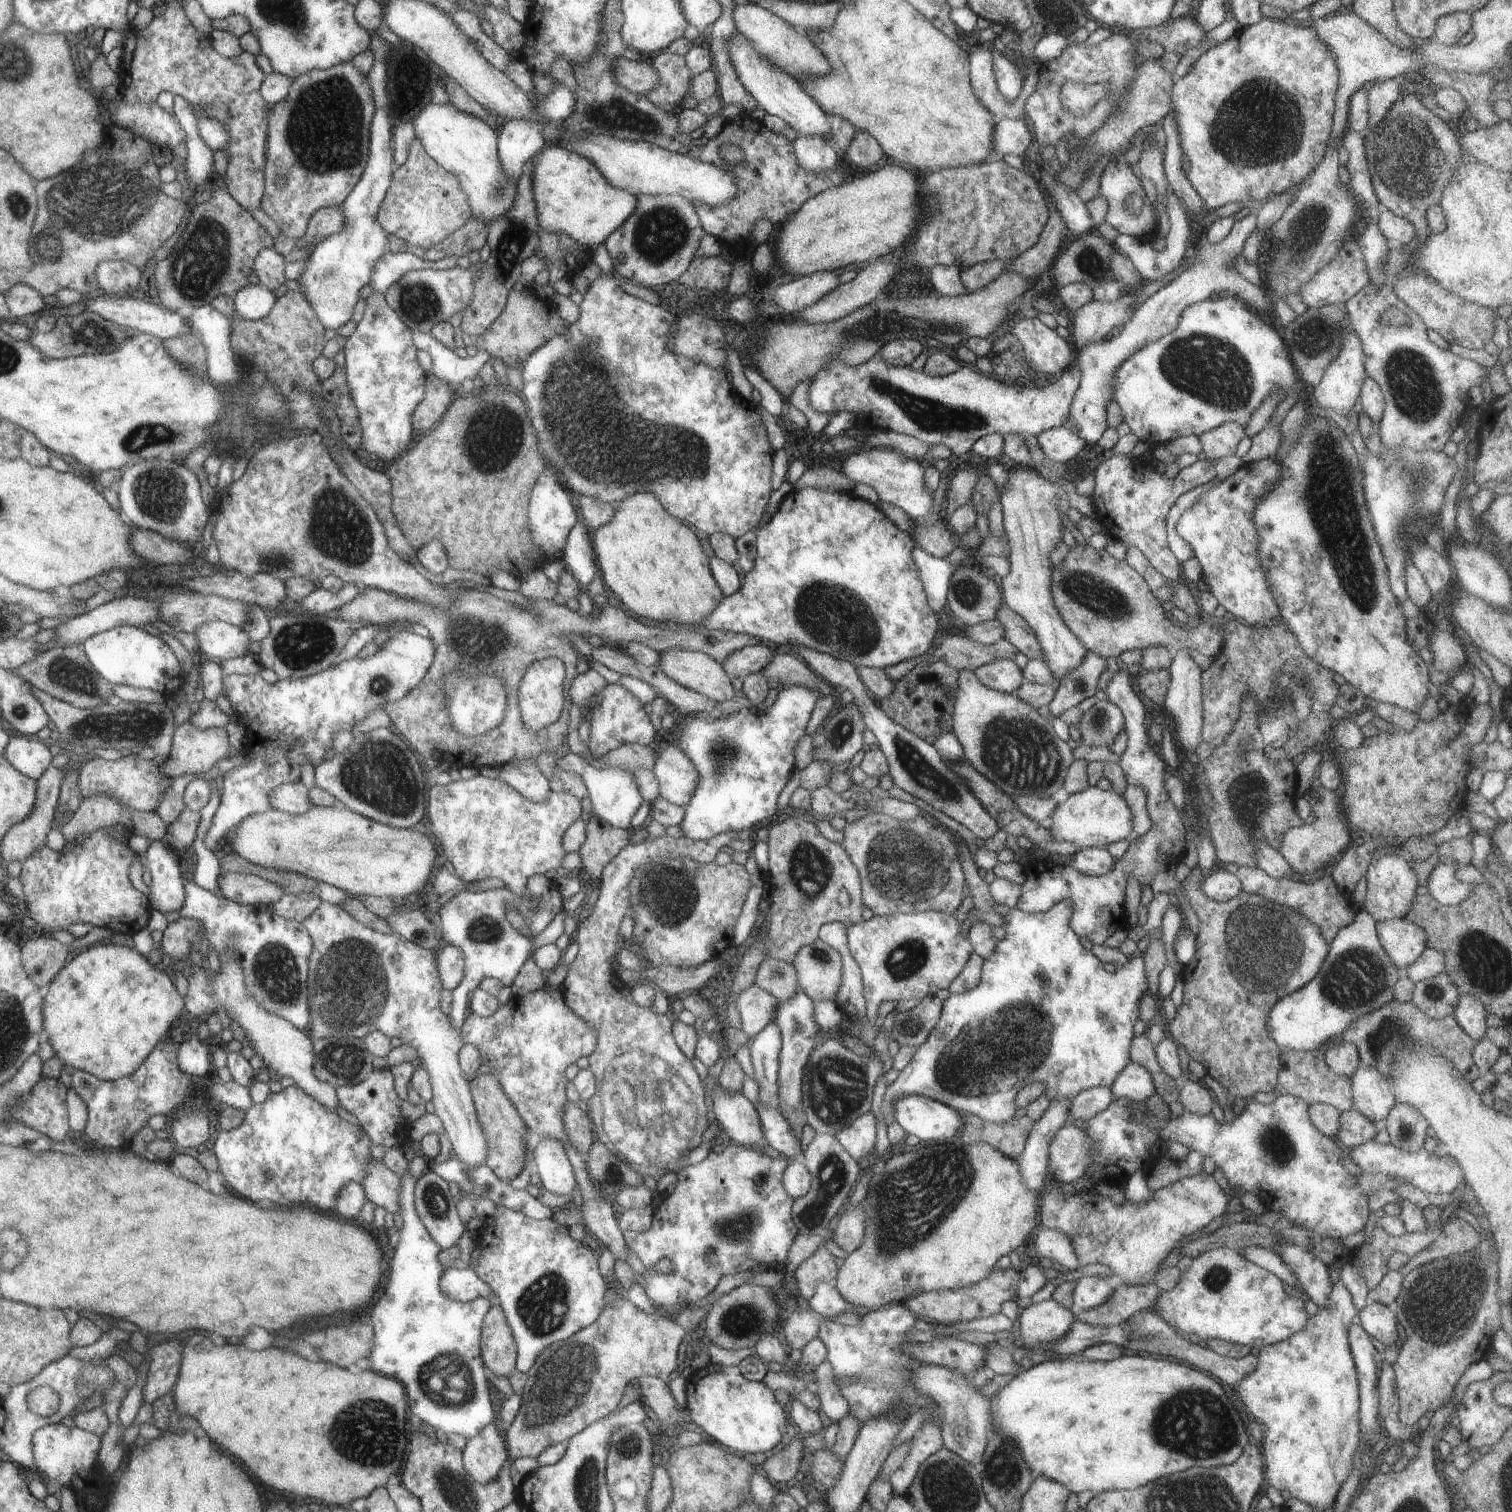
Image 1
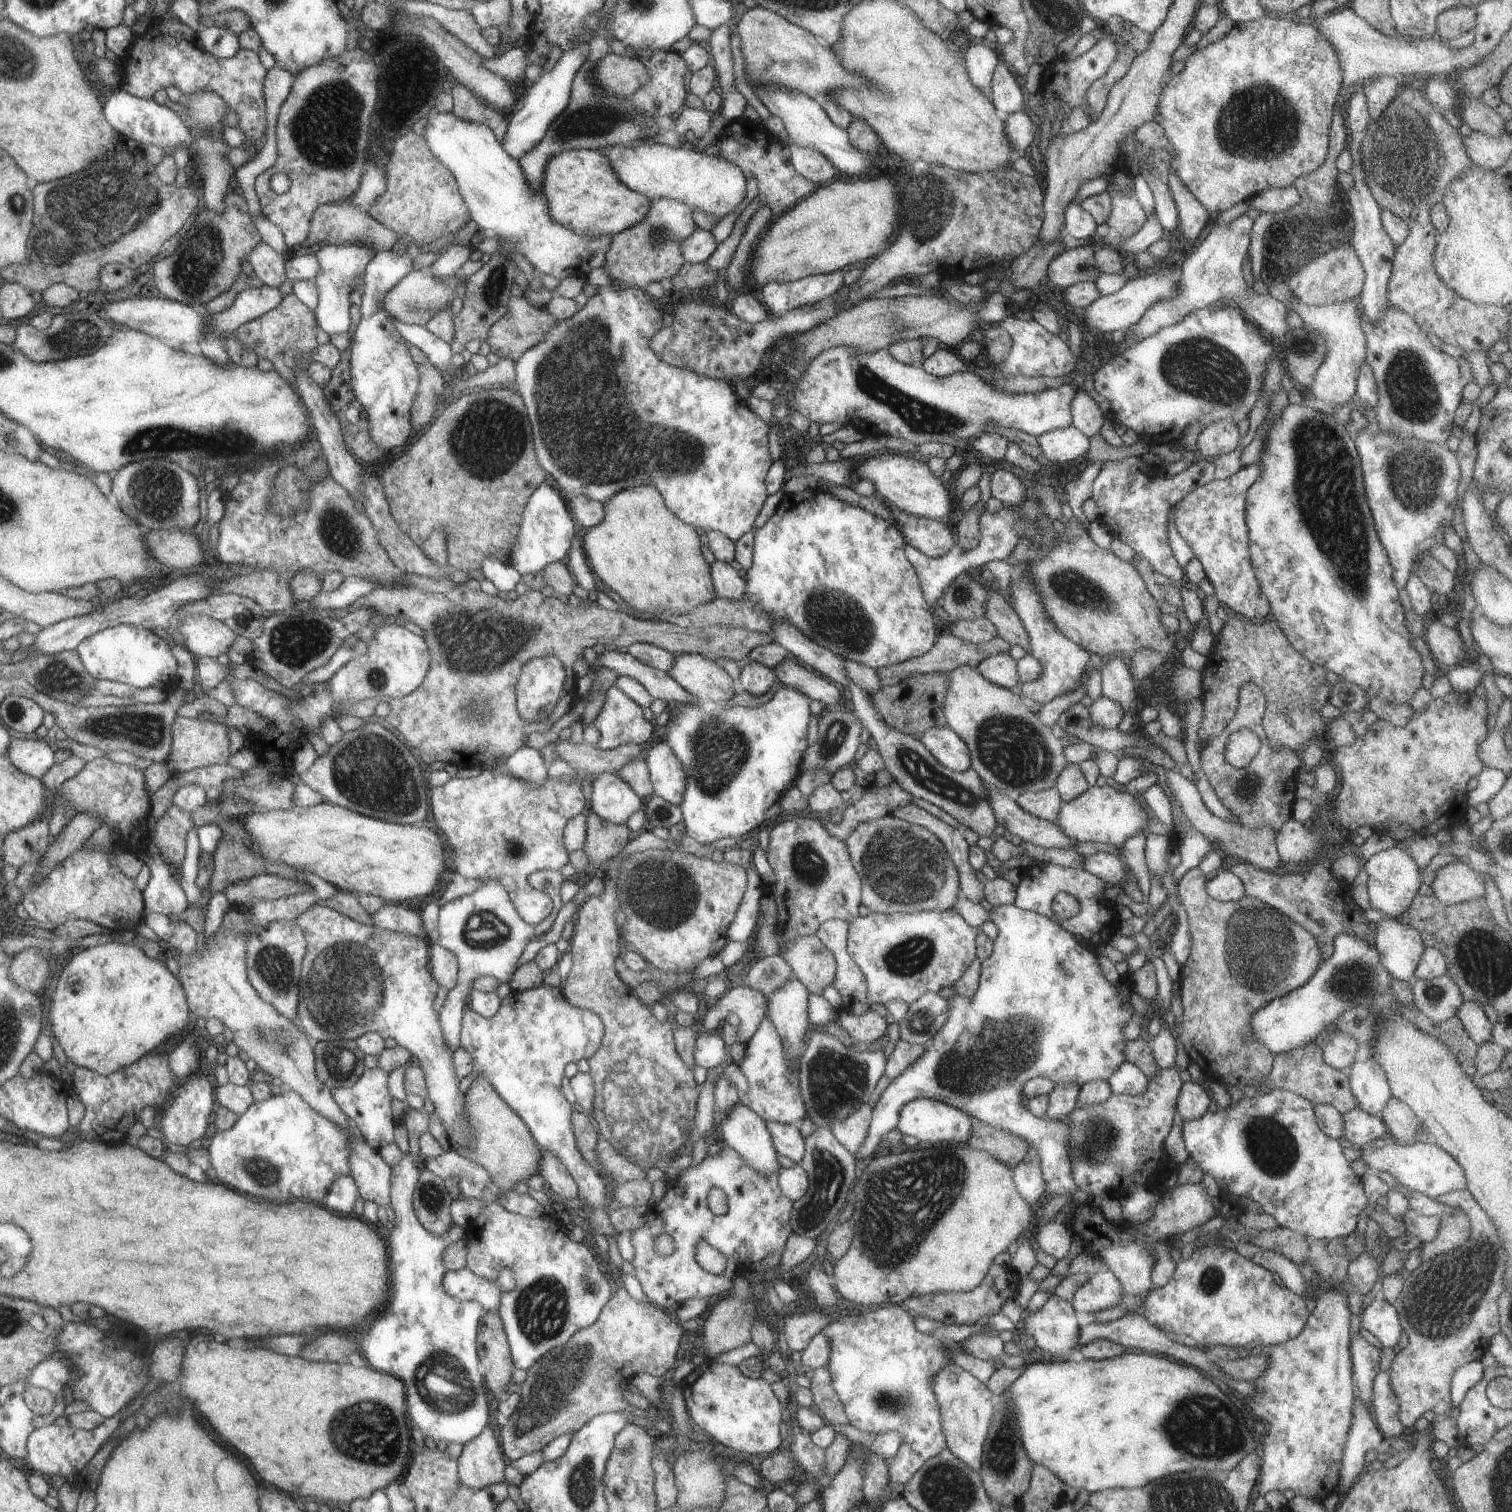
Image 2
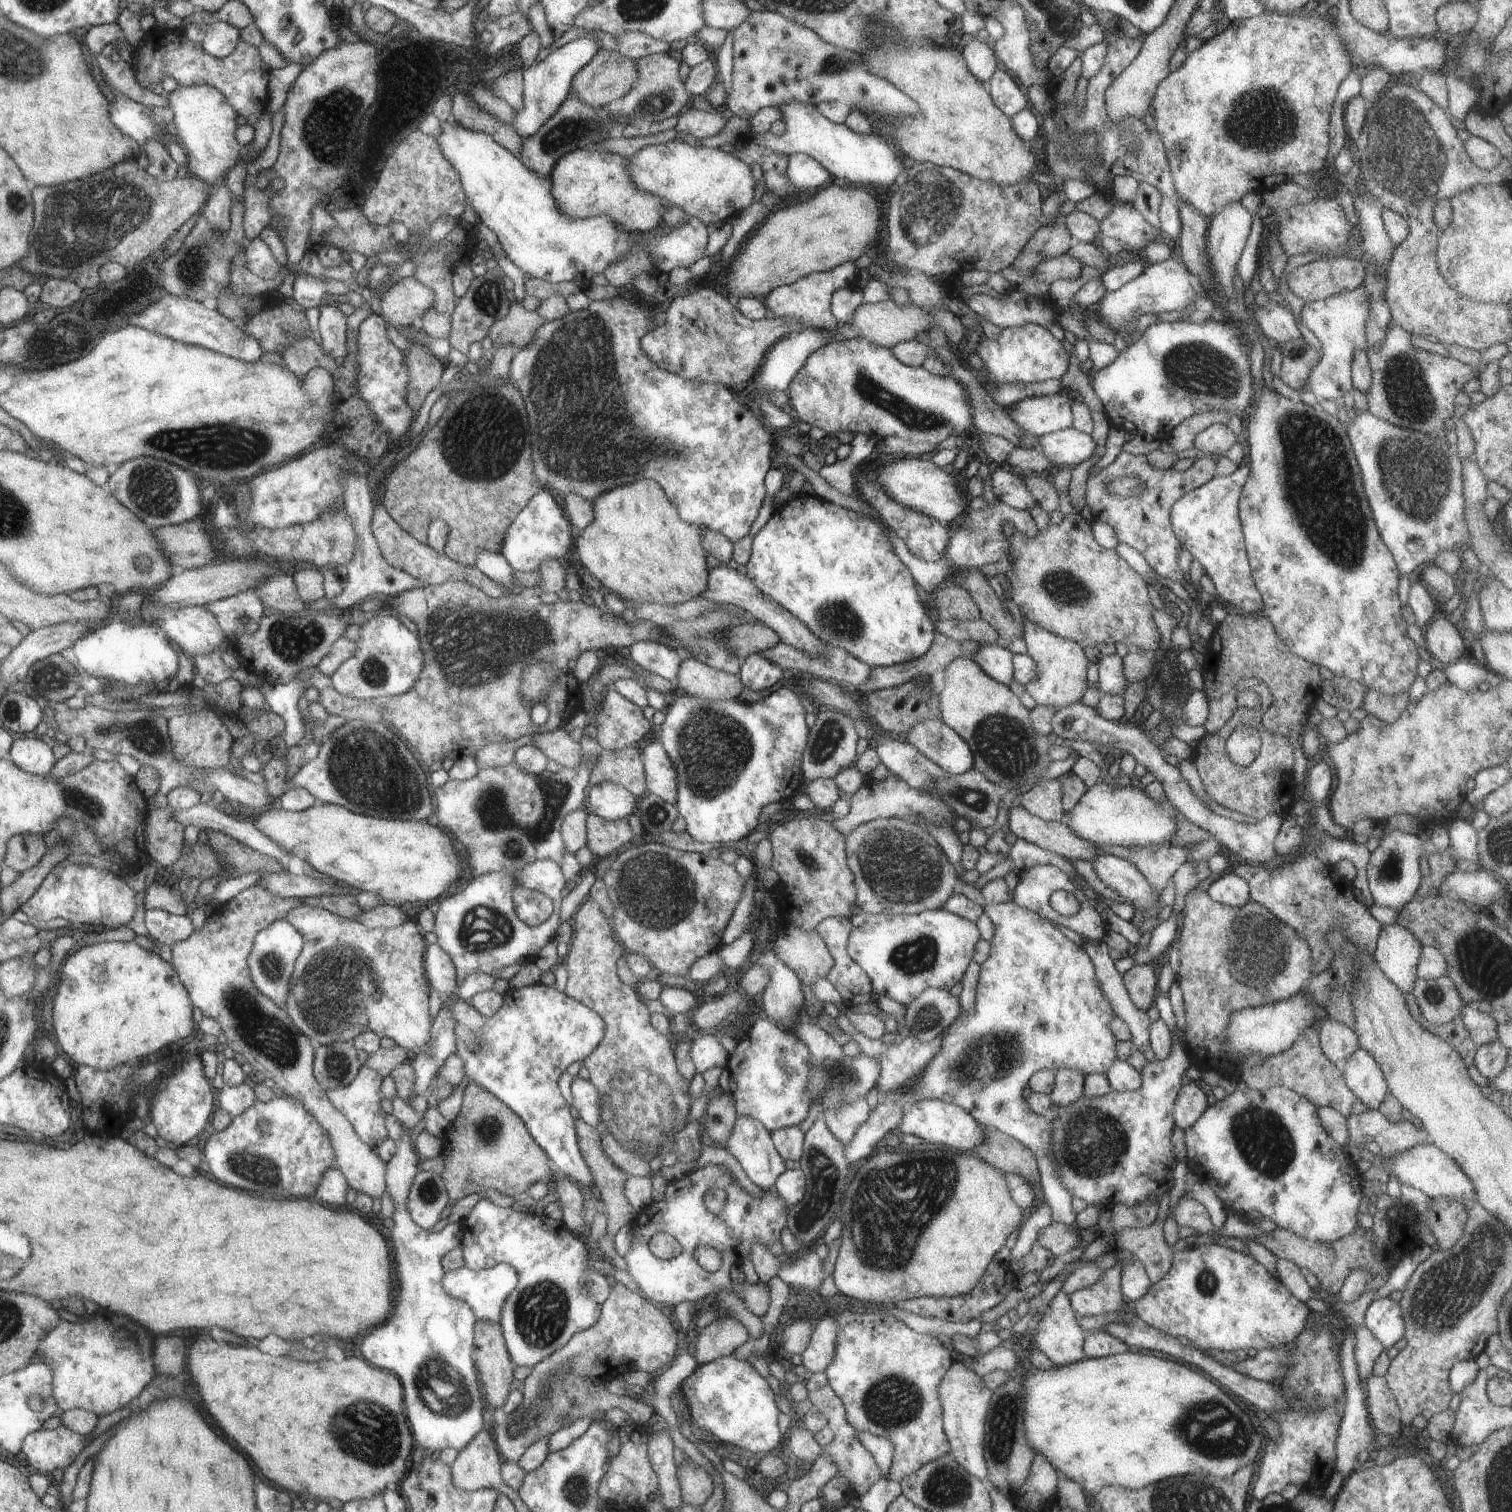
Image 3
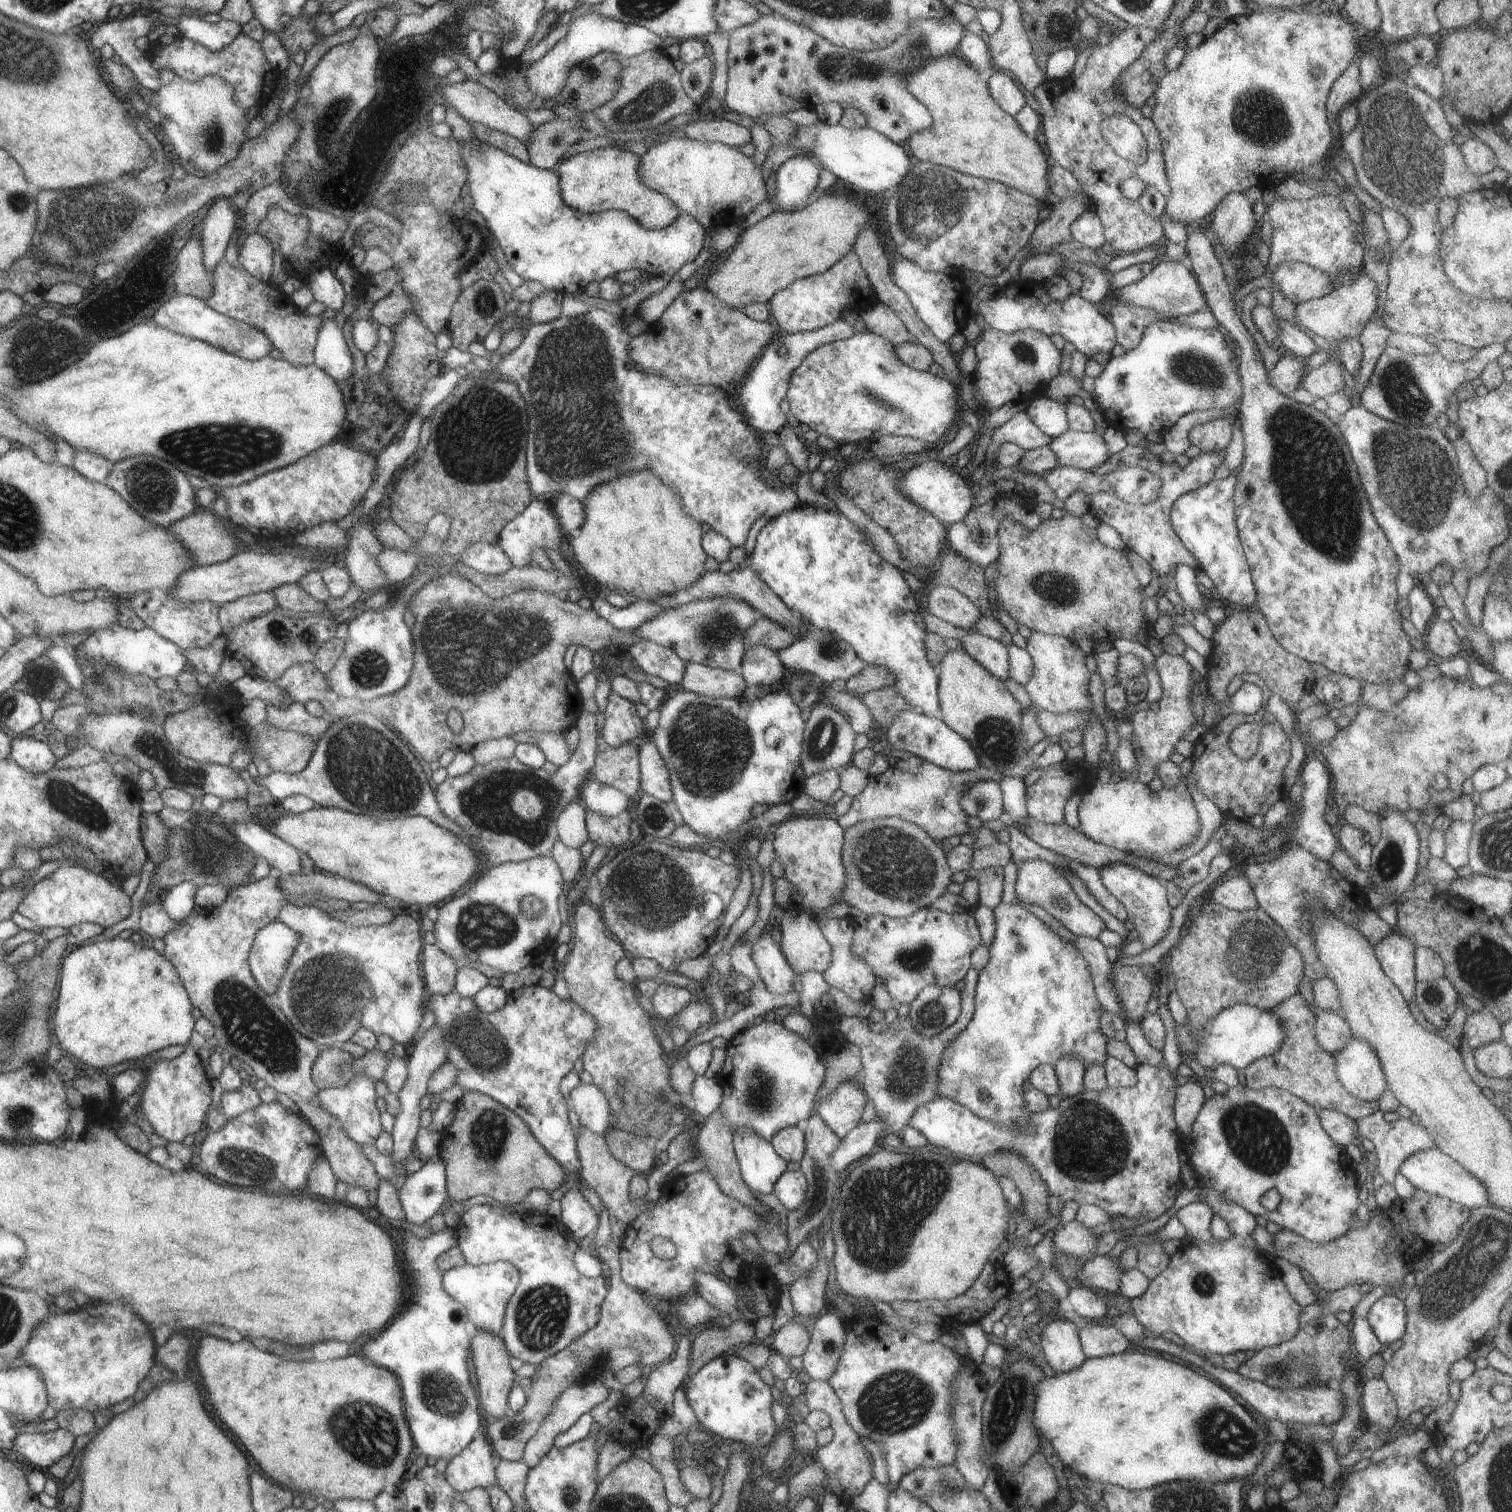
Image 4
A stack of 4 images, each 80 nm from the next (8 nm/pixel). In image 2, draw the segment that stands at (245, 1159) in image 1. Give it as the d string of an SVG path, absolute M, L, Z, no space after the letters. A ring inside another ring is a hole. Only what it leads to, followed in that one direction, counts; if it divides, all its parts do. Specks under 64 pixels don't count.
M285 1090L268 1100L254 1102L237 1118L237 1123L227 1131L218 1131L208 1146L211 1166L216 1170L217 1182L238 1192L252 1194L266 1200L294 1200L306 1198L316 1204L329 1194L331 1185L342 1175L350 1175L351 1136L335 1122L330 1122L314 1110L300 1093Z

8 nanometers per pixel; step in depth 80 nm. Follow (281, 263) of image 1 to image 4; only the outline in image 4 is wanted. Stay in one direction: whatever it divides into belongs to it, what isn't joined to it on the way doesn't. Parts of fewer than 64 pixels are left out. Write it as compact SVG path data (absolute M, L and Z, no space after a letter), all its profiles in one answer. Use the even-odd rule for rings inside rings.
M260 233L249 234L239 254L243 269L262 282L272 282L272 254L275 246Z

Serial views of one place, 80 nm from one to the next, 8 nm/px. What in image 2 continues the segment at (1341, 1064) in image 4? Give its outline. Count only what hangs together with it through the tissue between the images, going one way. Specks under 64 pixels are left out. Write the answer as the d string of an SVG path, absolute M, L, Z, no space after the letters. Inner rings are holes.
M1362 1051L1358 1053L1347 1071L1357 1108L1371 1115L1381 1116L1393 1097L1386 1073L1372 1055Z

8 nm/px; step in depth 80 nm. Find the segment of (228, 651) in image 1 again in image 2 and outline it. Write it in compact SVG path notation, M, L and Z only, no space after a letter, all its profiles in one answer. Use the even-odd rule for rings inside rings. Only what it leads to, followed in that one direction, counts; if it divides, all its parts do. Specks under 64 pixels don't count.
M188 615L183 621L176 622L174 627L186 639L184 647L195 658L217 658L227 654L234 644L237 634L231 631L225 622L206 615Z

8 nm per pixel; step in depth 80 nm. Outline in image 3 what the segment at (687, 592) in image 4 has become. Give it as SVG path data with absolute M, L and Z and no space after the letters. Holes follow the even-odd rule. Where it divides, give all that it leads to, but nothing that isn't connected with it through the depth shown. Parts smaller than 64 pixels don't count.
M724 563L711 568L709 577L708 588L702 598L717 603L728 603L747 610L756 621L774 629L784 644L795 649L813 655L822 655L827 652L825 644L803 622L800 622L800 619L797 619L791 612L785 611L776 601L758 591L744 569L732 569L728 567L727 563Z

